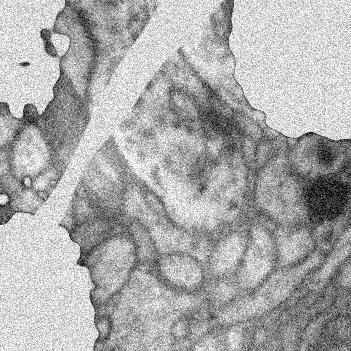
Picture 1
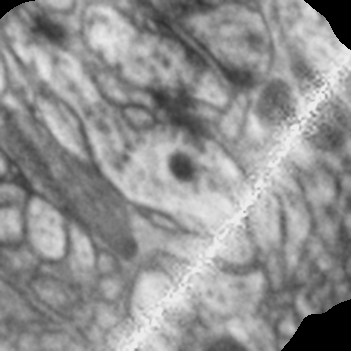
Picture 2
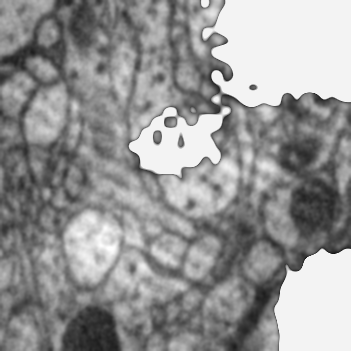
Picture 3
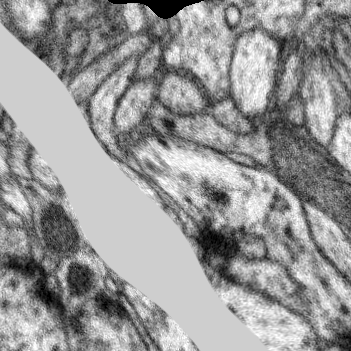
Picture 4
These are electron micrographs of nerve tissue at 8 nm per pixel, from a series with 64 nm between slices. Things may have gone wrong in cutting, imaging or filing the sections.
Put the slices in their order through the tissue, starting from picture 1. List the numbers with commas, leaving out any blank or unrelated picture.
1, 4, 2, 3

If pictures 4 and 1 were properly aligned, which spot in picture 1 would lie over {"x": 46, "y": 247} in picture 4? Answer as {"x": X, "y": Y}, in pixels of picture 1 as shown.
{"x": 350, "y": 188}

